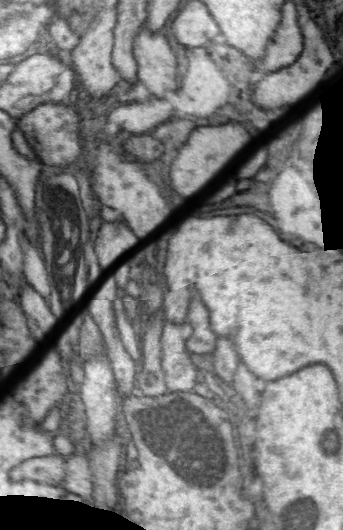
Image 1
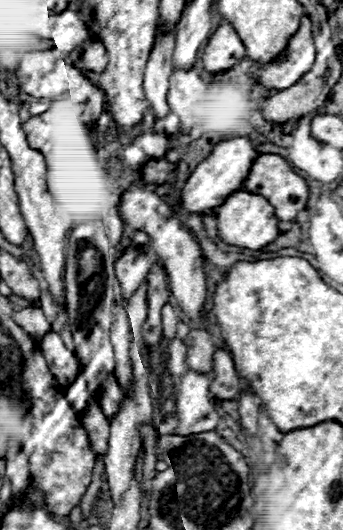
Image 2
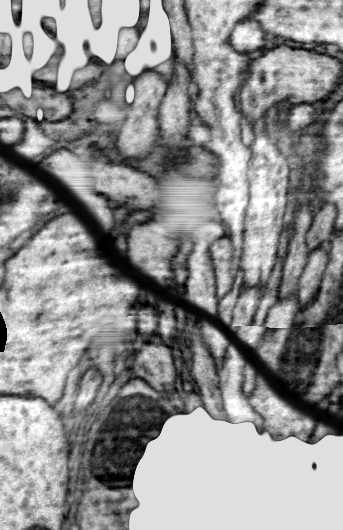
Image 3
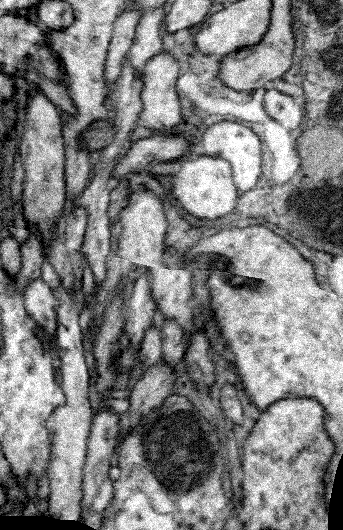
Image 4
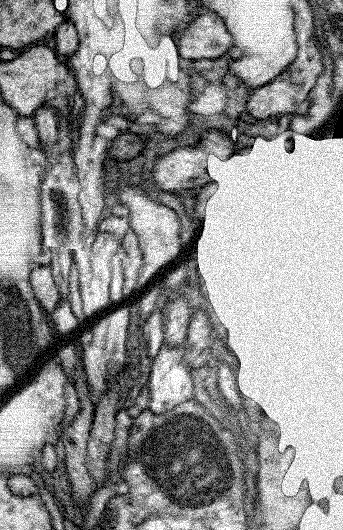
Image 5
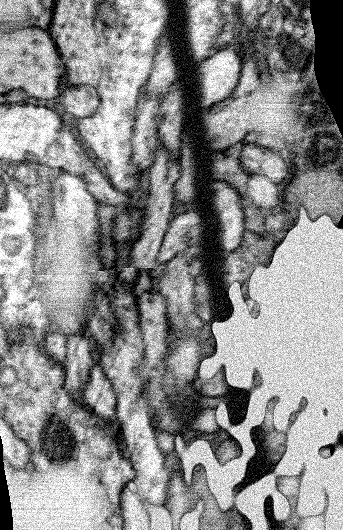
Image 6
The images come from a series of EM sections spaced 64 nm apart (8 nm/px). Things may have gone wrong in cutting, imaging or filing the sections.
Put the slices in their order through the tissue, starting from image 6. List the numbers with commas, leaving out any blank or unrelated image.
6, 4, 3, 5, 2, 1

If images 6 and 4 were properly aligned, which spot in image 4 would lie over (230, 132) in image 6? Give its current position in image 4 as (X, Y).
(254, 79)

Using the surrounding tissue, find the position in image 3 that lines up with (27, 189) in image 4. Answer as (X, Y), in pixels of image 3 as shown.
(279, 205)

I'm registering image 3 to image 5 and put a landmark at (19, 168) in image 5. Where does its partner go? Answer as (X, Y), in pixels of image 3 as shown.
(309, 150)

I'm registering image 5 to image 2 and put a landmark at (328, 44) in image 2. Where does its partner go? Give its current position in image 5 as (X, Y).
(313, 36)

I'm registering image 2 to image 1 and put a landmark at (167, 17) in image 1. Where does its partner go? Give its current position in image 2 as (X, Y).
(199, 42)

